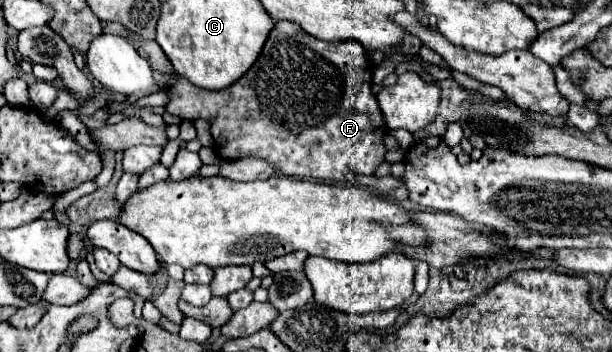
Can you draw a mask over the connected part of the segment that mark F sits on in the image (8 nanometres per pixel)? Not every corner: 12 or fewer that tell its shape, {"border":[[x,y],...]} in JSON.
{"border":[[278,21],[220,91],[178,75],[166,111],[224,159],[374,175],[388,129],[356,39]]}

